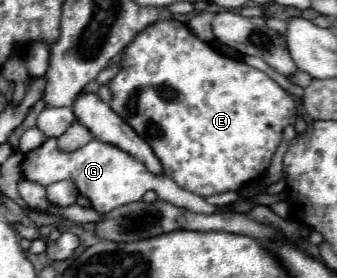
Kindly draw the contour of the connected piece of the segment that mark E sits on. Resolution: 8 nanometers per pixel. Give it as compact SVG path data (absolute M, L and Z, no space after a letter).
M164 20L164 22L156 22L152 26L148 26L146 30L142 30L124 50L124 56L122 56L122 70L116 74L116 78L110 82L110 88L112 88L112 110L122 118L126 120L138 136L146 136L146 142L150 144L150 148L154 150L154 154L158 154L158 160L162 164L162 172L166 176L170 176L180 188L188 190L188 192L194 192L198 196L212 196L212 194L222 194L222 192L236 192L244 182L248 180L254 180L258 176L262 176L266 172L266 168L270 166L270 160L282 140L282 130L288 126L288 124L294 124L296 118L298 118L298 102L294 96L290 96L286 90L282 90L268 74L248 66L246 62L242 60L234 60L226 54L220 54L218 50L214 50L210 44L202 42L196 34L190 32L190 28L182 22L176 22L176 20Z

